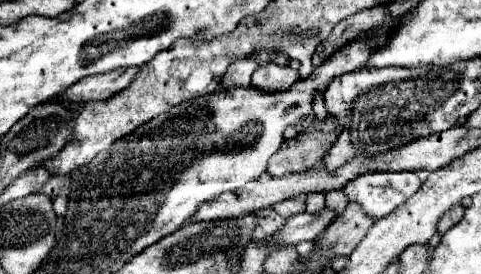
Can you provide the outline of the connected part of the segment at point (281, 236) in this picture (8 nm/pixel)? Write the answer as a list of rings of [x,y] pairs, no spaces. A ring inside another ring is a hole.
[[[330,208],[320,210],[318,214],[296,214],[288,218],[288,222],[274,234],[272,242],[282,244],[298,244],[302,240],[314,240],[322,230],[326,230],[334,220],[336,212]]]

